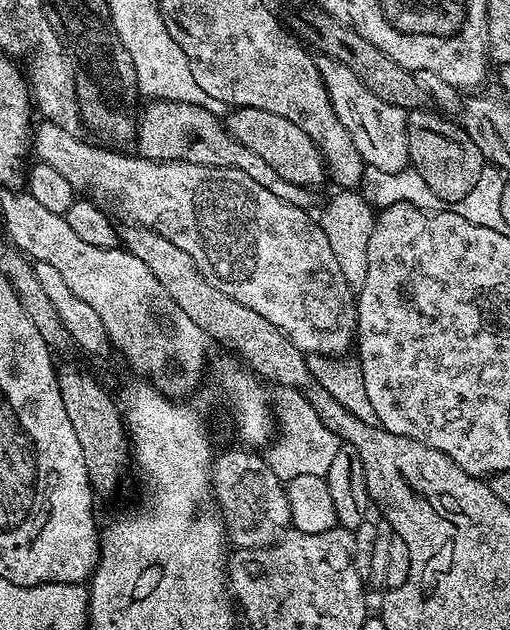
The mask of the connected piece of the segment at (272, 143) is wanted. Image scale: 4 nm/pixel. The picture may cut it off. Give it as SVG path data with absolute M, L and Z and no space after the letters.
M237 107L227 120L229 133L242 145L263 158L278 174L292 184L314 188L326 178L326 163L320 150L310 140L310 136L302 131L298 125L291 123L278 113L267 112L266 109Z

